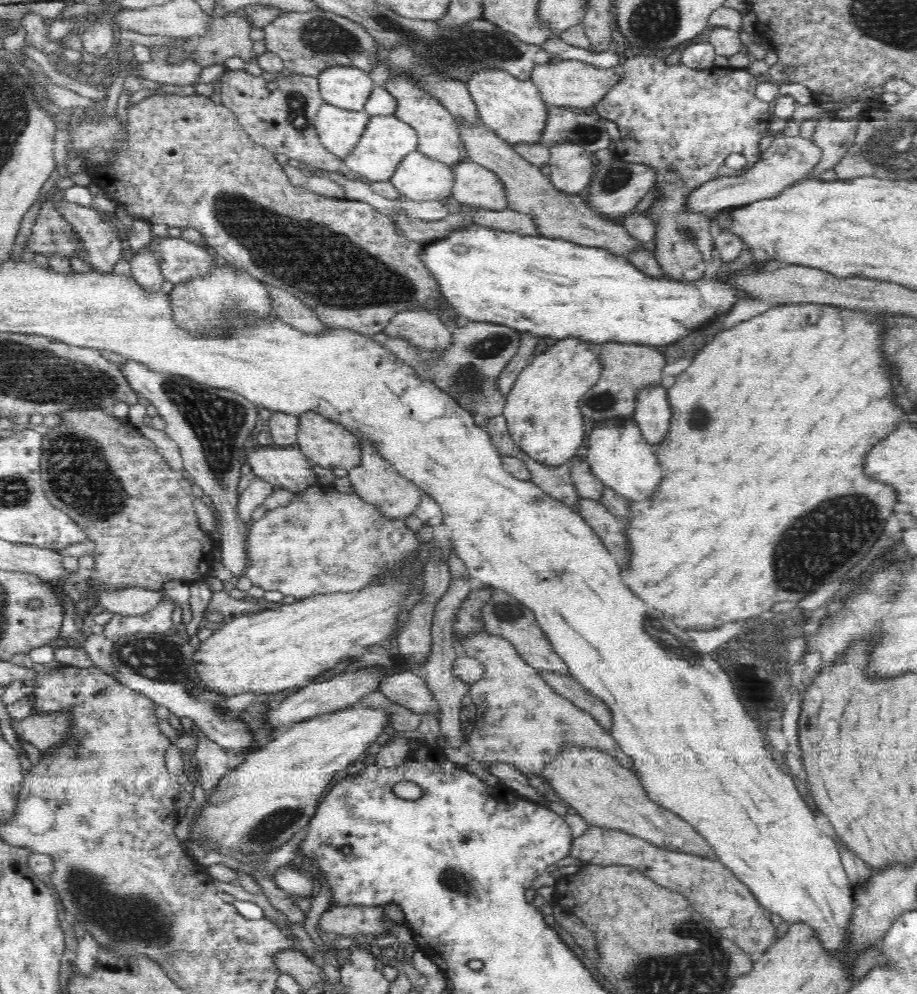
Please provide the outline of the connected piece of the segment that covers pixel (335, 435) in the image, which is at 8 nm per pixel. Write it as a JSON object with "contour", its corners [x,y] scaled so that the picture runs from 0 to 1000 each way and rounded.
{"contour":[[[340,411],[329,414],[325,419],[325,435],[323,449],[332,456],[340,467],[349,468],[353,471],[361,470],[375,471],[382,474],[391,467],[391,443],[373,427],[358,423],[350,415],[345,415]]]}

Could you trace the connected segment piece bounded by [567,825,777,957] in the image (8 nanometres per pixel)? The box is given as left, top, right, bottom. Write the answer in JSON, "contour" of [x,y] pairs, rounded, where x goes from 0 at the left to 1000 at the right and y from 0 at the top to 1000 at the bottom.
{"contour":[[[644,830],[641,831],[641,835],[635,841],[626,841],[622,849],[622,857],[618,860],[631,863],[641,867],[643,870],[683,870],[691,872],[700,879],[707,881],[707,883],[710,883],[715,889],[748,902],[752,906],[752,909],[768,924],[771,924],[783,934],[790,944],[803,949],[808,955],[811,955],[821,963],[833,959],[847,945],[846,932],[842,930],[842,926],[840,925],[841,918],[828,911],[827,905],[819,899],[818,894],[809,886],[805,885],[805,882],[785,868],[784,865],[780,866],[766,863],[764,861],[759,861],[750,857],[733,857],[730,854],[720,853],[706,845],[700,845],[680,836]]]}

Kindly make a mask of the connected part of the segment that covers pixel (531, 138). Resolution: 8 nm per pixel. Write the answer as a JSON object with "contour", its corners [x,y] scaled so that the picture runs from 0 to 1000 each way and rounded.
{"contour":[[[523,70],[511,80],[509,89],[520,107],[523,123],[552,143],[553,147],[580,146],[590,139],[595,121],[599,120],[599,111],[589,91],[579,80],[564,80],[547,70]]]}

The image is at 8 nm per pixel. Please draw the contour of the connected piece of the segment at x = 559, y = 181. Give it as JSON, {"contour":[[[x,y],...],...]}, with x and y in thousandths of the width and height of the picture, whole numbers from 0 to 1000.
{"contour":[[[623,143],[600,145],[599,180],[609,191],[636,196],[648,173],[646,155]]]}

